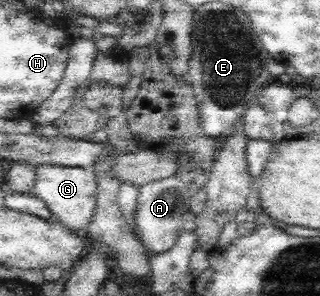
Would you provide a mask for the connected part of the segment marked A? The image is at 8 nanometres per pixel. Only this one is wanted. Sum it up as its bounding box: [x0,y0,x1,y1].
[136,174,191,253]

